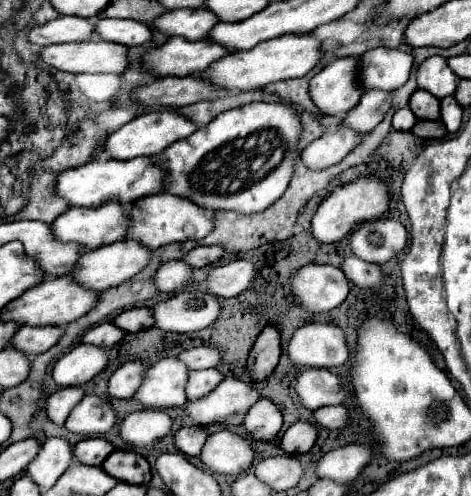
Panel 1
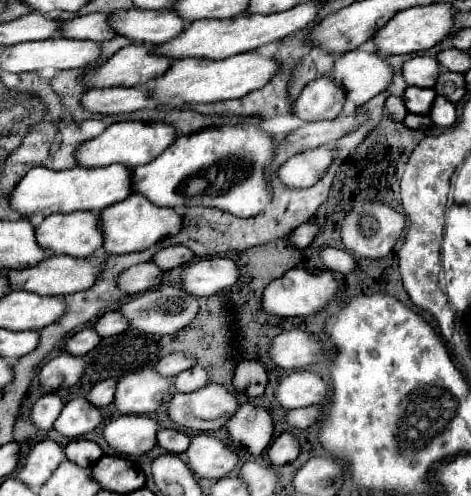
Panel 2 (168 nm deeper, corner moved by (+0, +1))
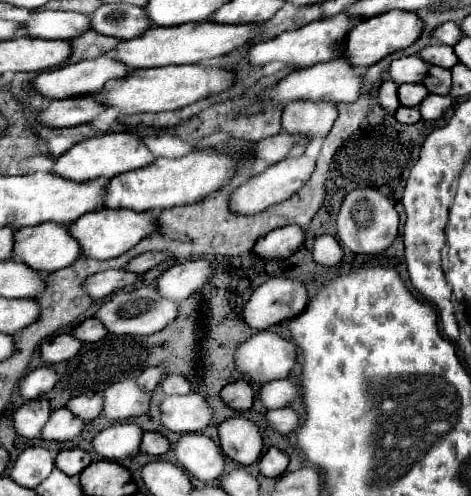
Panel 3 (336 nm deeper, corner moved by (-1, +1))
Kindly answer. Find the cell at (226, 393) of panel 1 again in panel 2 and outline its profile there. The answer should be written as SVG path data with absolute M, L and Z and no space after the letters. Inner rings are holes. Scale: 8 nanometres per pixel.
M207 384L207 386L203 386L203 390L197 390L197 392L191 392L191 394L175 394L169 402L169 416L183 430L201 430L201 420L215 424L215 426L209 426L209 428L215 430L219 426L217 420L221 420L221 424L223 424L237 410L239 410L239 400L237 400L235 392L227 390L223 384Z

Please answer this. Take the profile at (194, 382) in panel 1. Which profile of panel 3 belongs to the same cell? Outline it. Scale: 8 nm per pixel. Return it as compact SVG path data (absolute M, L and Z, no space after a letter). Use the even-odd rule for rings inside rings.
M170 374L160 382L160 388L162 388L164 394L188 394L190 392L190 382L184 376Z

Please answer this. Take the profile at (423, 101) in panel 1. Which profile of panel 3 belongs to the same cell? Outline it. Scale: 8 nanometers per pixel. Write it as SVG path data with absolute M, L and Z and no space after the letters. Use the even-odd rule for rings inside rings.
M400 84L398 98L402 106L418 106L428 96L428 90L422 84Z

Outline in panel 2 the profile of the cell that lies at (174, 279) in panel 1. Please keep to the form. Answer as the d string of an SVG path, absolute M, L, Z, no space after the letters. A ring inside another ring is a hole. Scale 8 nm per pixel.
M145 262L139 266L133 266L129 270L125 270L121 274L121 278L117 280L119 288L125 290L127 294L141 294L147 292L155 286L159 286L163 282L163 272L157 264L153 262Z

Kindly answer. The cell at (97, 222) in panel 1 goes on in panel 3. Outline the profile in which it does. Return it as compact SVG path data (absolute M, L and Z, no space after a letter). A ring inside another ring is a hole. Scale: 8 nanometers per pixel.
M44 222L20 228L14 234L14 258L32 270L56 272L80 258L78 242L68 234L66 226Z

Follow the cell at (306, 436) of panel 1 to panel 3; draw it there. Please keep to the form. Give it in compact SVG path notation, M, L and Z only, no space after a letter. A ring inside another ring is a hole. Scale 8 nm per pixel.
M270 448L258 462L258 470L266 478L282 476L286 466L288 466L288 456L282 450L278 450L278 448Z

